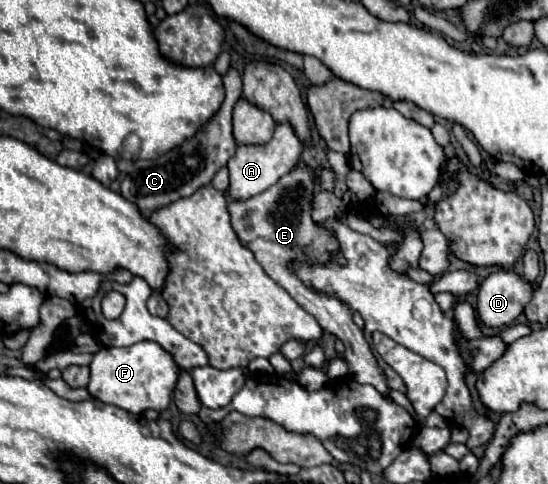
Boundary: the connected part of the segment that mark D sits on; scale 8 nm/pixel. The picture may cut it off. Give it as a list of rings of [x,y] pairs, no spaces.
[[[512,270],[490,274],[478,290],[478,320],[486,328],[504,328],[512,324],[532,296],[532,286],[520,280]]]

